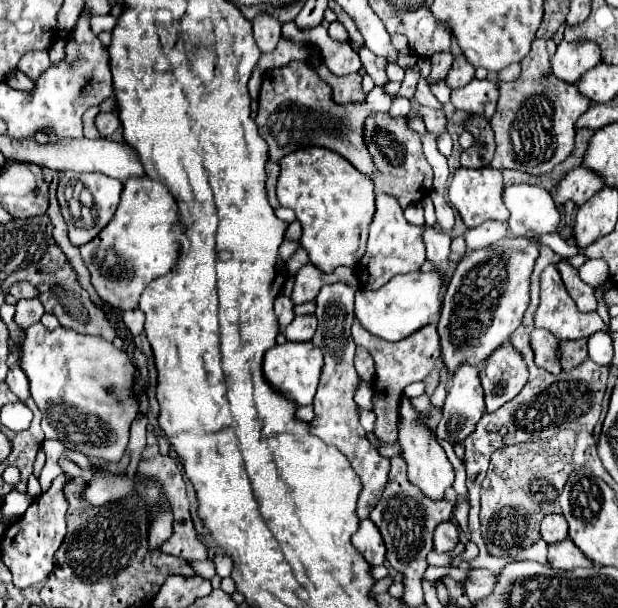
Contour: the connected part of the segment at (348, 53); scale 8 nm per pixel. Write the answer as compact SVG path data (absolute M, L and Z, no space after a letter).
M288 22L282 26L282 36L295 41L295 43L313 43L321 49L321 53L327 57L325 65L335 71L335 75L349 75L357 73L361 69L359 55L349 47L349 43L333 41L327 35L325 27L313 27L313 29L299 29L295 22Z

